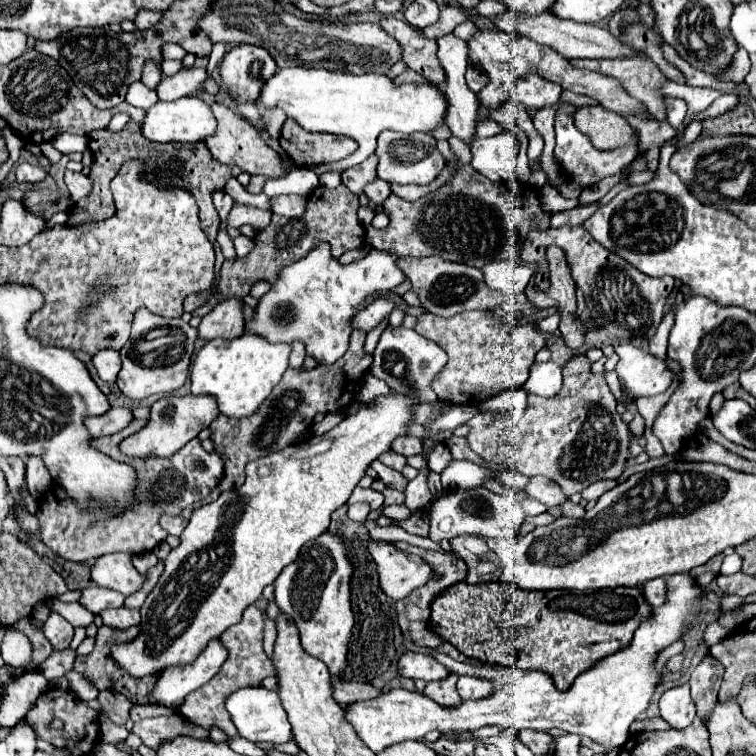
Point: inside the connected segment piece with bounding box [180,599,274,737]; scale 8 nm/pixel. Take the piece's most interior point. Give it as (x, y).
(247, 664)

